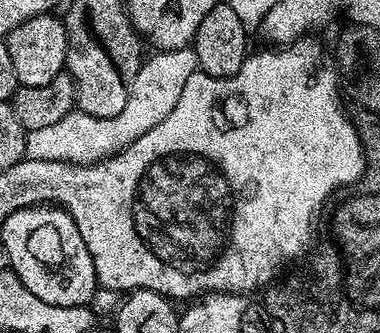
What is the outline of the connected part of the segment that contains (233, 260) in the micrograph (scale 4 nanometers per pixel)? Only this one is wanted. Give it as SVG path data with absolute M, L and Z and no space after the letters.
M312 39L293 41L283 47L264 47L268 49L261 53L249 52L242 67L232 77L211 77L199 71L192 73L190 79L186 79L186 87L182 87L182 95L174 111L170 111L162 123L146 131L146 135L142 135L138 141L130 143L105 161L95 161L92 165L72 165L69 161L43 161L28 157L32 163L32 173L28 173L28 181L32 181L32 185L28 185L28 189L36 189L36 185L40 185L40 197L36 197L36 193L32 193L32 197L24 197L24 181L20 181L20 185L16 185L16 201L20 201L20 209L53 203L70 214L90 251L96 268L96 280L103 288L105 285L108 289L123 291L152 289L169 299L196 299L212 293L251 295L263 285L271 286L277 280L276 269L280 269L280 265L284 265L292 253L304 248L308 242L308 224L324 193L328 193L328 189L332 189L332 185L337 185L339 181L353 186L364 173L364 147L356 133L353 118L347 117L340 106L342 81L337 66L329 54L329 58L324 54L322 42L308 40Z

